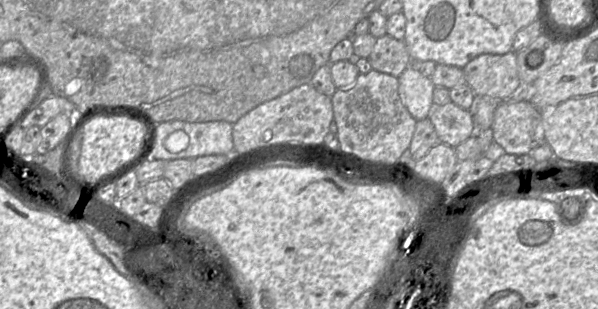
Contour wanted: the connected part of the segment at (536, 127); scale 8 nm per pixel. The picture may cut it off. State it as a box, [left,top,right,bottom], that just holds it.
[492,98,545,155]

